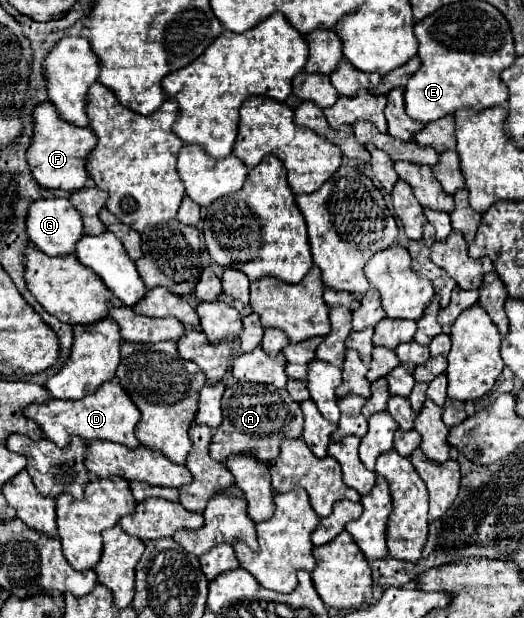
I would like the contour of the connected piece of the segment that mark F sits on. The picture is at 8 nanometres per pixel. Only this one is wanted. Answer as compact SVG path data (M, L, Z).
M40 102L34 112L34 136L28 146L28 166L34 180L48 190L80 190L86 186L88 172L84 170L86 156L96 146L96 136L90 128L76 128L64 122L50 102Z

